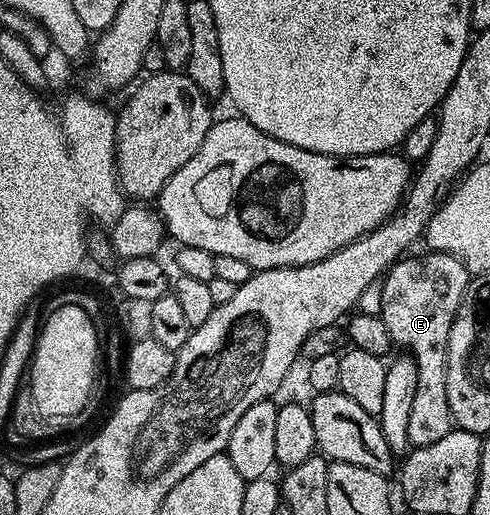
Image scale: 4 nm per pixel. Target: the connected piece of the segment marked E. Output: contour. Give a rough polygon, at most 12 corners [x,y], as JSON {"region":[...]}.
{"region":[[452,254],[404,256],[380,315],[417,364],[411,446],[453,423],[449,328],[469,272]]}

